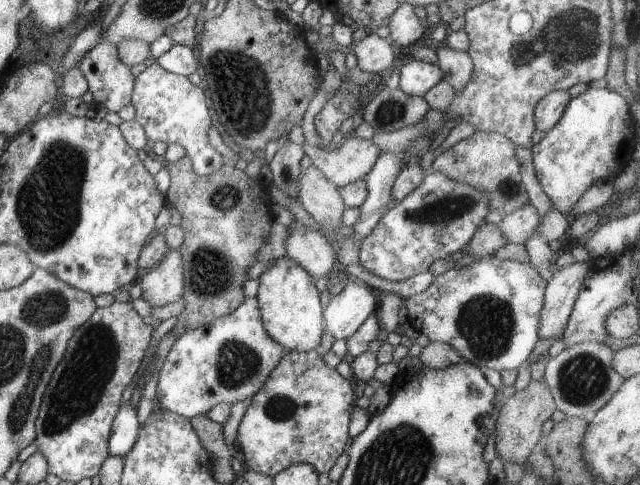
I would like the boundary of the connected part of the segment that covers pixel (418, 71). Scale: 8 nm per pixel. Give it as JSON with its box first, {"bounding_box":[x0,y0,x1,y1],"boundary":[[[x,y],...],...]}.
{"bounding_box":[398,57,442,97],"boundary":[[[404,57],[400,65],[398,88],[413,97],[423,97],[428,90],[442,80],[440,68],[431,63]]]}

